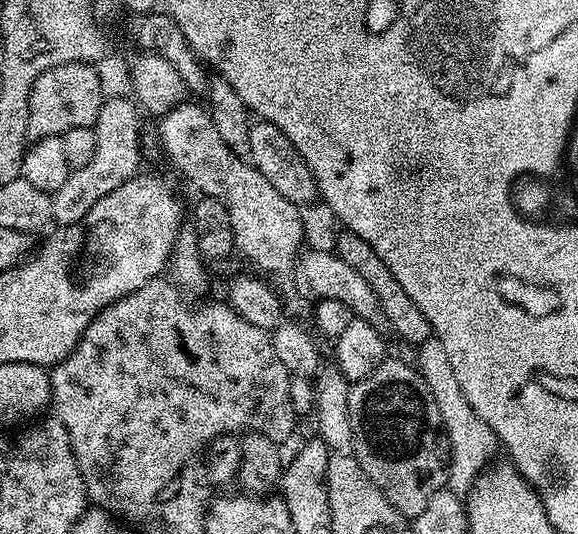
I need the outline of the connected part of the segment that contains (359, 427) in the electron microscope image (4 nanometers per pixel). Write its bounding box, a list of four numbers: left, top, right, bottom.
[349,358,451,518]

